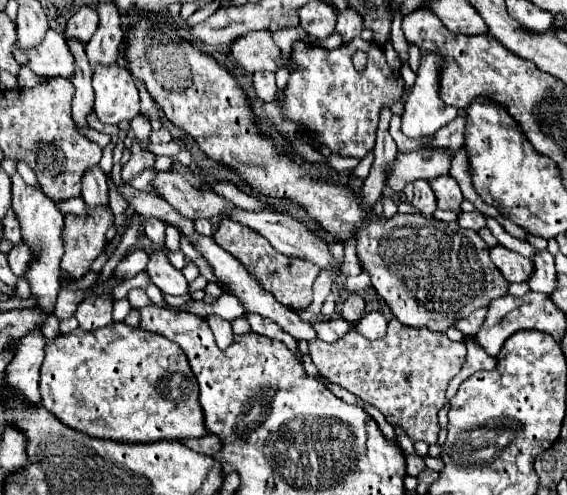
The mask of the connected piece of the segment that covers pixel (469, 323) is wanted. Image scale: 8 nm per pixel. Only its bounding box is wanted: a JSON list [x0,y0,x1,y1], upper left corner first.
[454,309,486,335]

